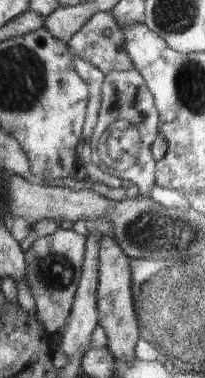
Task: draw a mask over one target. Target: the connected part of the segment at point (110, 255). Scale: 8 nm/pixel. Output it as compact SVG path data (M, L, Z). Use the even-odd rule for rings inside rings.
M101 236L99 248L99 267L97 282L97 311L99 312L99 326L104 328L106 333L106 347L111 354L120 360L134 360L134 346L137 346L138 324L136 324L136 314L134 314L134 304L132 304L132 280L130 280L130 270L128 270L128 260L121 246L110 236Z

